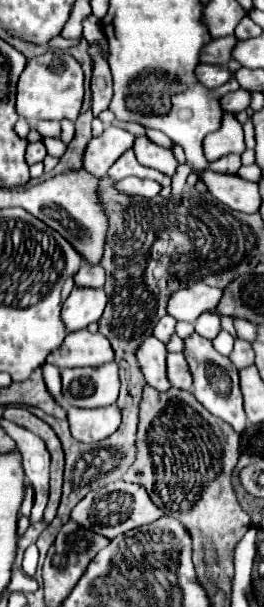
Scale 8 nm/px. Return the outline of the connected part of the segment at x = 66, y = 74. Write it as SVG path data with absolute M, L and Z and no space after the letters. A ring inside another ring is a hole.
M49 51L37 57L31 57L19 77L17 85L17 113L27 121L37 119L71 119L75 121L83 103L83 69L69 55L61 51Z

